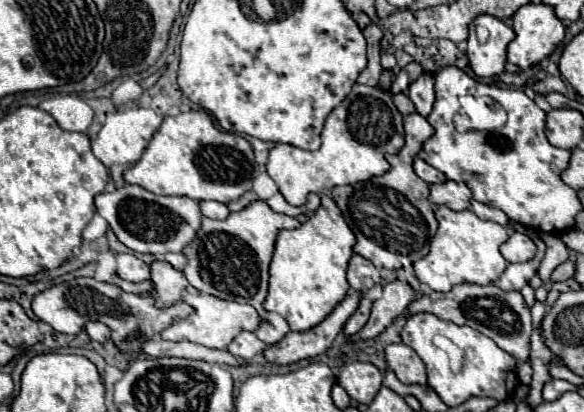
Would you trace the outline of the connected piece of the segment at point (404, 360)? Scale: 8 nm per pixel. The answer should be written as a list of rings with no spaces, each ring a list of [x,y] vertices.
[[[397,343],[397,345],[389,345],[385,349],[385,359],[389,369],[397,375],[397,379],[401,383],[409,383],[409,385],[425,385],[427,383],[427,375],[425,375],[425,363],[421,361],[421,357],[407,345]]]

